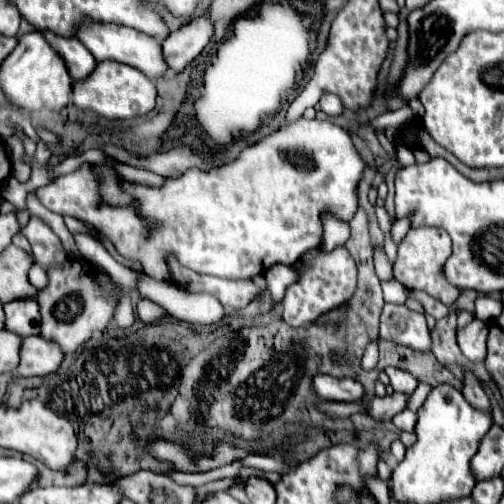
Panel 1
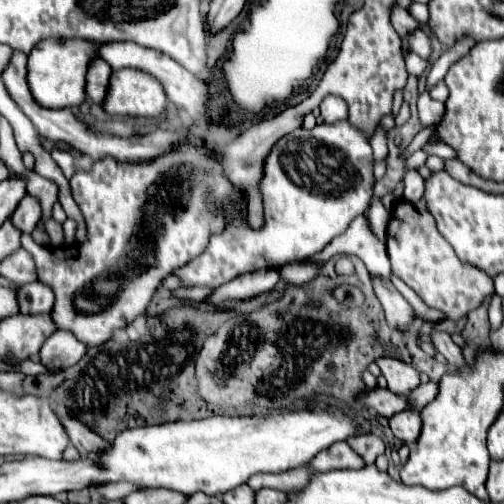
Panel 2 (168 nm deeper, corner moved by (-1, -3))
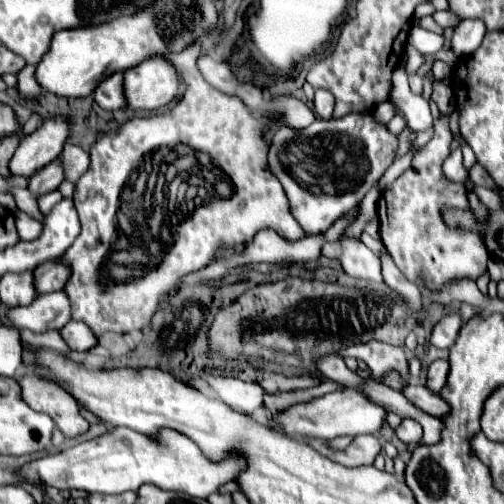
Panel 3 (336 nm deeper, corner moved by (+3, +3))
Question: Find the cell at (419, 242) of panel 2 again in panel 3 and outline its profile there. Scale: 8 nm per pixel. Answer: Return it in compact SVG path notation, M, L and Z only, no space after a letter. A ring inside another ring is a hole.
M441 113L435 119L435 135L415 153L411 167L391 185L387 187L377 201L377 217L379 217L379 233L385 249L389 251L395 265L401 273L415 283L417 277L423 279L429 291L441 291L441 287L461 281L473 279L487 273L489 253L475 233L469 231L449 231L441 219L441 207L469 207L465 197L465 187L459 183L451 183L441 173L441 163L449 155L449 145L453 135L449 131L449 115Z

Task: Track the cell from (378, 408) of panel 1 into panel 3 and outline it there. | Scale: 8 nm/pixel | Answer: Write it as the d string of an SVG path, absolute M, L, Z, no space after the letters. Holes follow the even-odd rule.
M433 361L427 369L427 389L433 393L439 393L441 387L445 385L447 379L447 371L449 371L449 363L447 361Z

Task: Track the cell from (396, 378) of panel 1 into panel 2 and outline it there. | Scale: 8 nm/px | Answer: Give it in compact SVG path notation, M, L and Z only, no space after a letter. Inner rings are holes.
M379 357L375 361L383 373L383 377L387 379L387 387L393 393L401 393L401 395L409 395L415 387L419 387L419 373L413 365L397 359L397 357Z

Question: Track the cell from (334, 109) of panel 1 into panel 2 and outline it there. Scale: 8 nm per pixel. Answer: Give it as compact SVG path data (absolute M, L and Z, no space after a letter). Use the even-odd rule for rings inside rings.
M329 95L321 101L321 117L327 123L335 123L347 119L347 103L335 95Z

